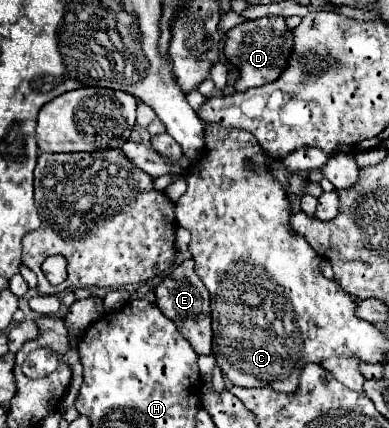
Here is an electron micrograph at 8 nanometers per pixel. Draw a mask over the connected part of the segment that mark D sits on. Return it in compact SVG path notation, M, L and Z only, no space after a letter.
M266 16L258 20L244 20L234 26L224 36L224 56L228 64L238 72L236 92L246 92L250 88L258 88L264 84L272 84L286 70L290 54L294 48L294 34L288 28L284 16Z

